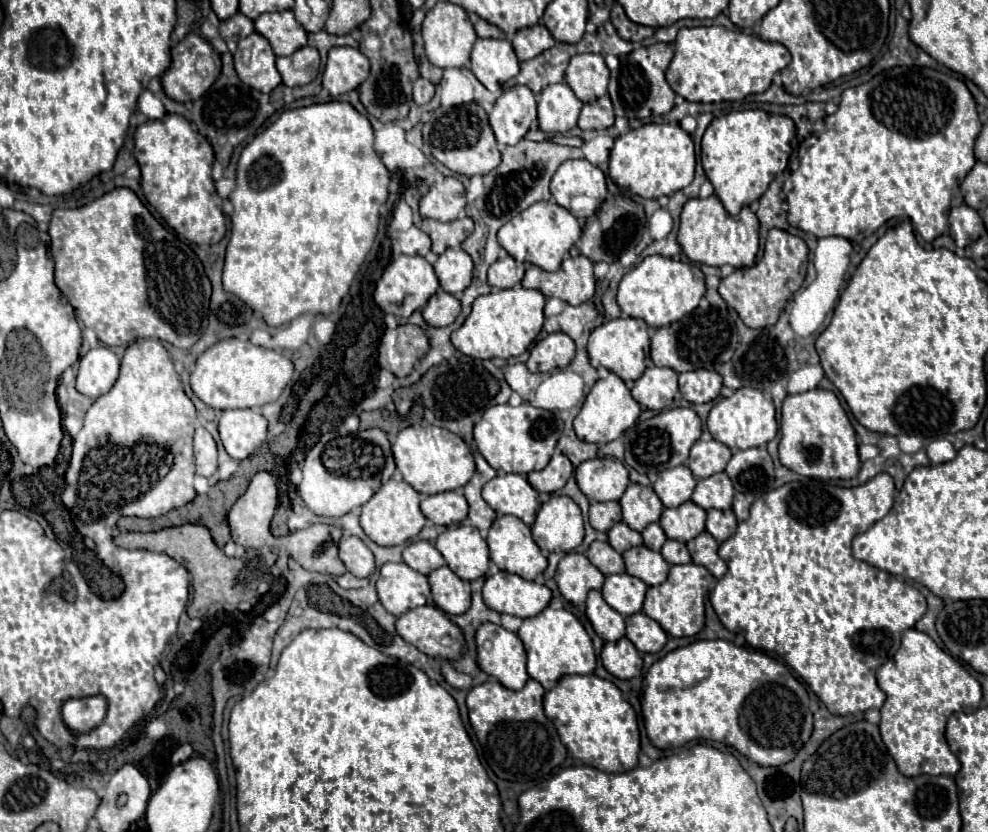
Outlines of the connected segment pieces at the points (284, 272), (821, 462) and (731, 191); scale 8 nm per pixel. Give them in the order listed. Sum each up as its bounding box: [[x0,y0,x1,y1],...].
[[223,101,391,325],[779,389,861,479],[701,109,795,215]]

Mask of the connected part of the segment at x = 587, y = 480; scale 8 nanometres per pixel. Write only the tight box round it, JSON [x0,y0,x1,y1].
[575,457,631,501]

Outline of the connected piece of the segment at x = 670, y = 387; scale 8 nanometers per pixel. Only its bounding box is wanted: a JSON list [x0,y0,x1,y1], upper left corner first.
[631,367,677,411]

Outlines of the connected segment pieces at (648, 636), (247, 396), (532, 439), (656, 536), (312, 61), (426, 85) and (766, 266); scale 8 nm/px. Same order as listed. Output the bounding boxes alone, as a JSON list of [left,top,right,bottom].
[[625,611,667,653],[191,339,293,409],[475,403,563,475],[641,523,667,551],[277,47,321,87],[413,77,435,105],[719,229,809,329]]

